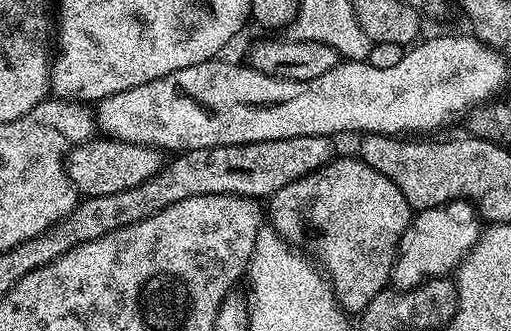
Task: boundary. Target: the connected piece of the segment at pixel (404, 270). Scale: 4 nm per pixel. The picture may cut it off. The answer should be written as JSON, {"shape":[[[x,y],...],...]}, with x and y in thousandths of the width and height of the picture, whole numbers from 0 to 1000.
{"shape":[[[873,607],[840,631],[824,631],[783,716],[775,779],[767,789],[765,858],[777,876],[796,879],[847,849],[851,837],[877,837],[900,792],[922,764],[943,701],[933,622],[922,607]]]}

